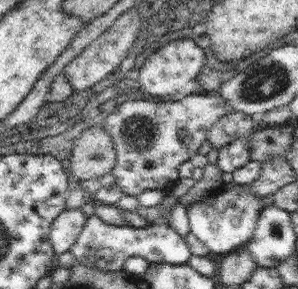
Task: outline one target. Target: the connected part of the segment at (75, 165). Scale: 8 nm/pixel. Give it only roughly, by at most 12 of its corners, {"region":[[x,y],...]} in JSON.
{"region":[[103,128],[82,130],[71,154],[79,180],[115,166],[115,144]]}

